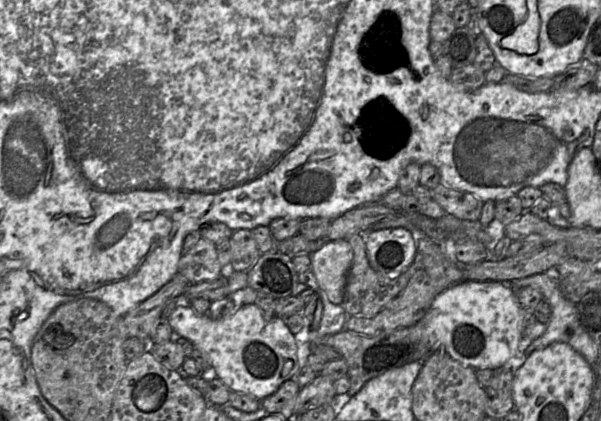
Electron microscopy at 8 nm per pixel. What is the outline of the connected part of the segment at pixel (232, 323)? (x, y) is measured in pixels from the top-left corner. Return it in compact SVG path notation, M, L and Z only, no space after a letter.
M188 302L180 303L168 318L175 336L181 336L192 342L194 347L203 350L213 367L213 373L230 390L250 395L261 401L273 394L286 380L296 375L305 365L308 355L306 349L296 341L281 317L267 315L254 303L238 307L233 314L222 319L211 319L206 314L198 314Z

